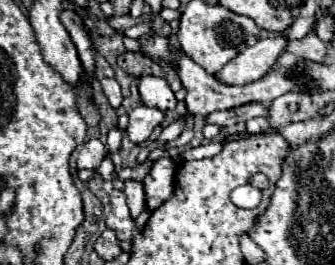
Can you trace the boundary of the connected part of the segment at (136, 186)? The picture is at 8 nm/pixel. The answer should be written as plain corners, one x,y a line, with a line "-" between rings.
127,180
125,182
125,196
127,196
127,206
131,210
131,218
135,220
143,210
145,210
145,192
143,184
137,180

